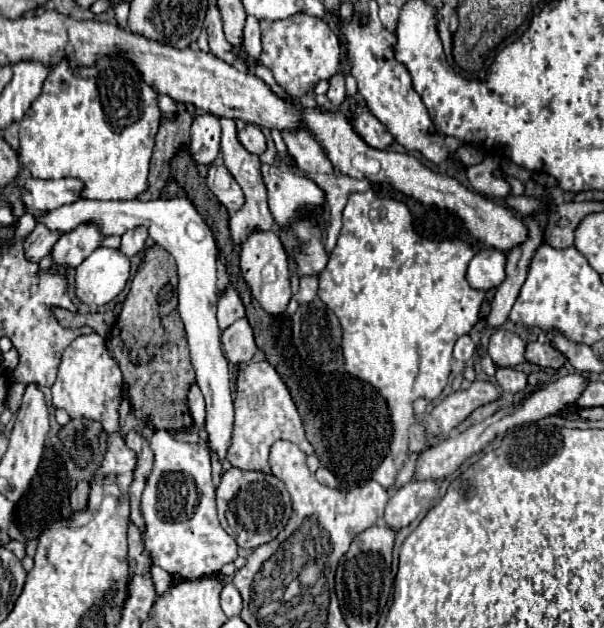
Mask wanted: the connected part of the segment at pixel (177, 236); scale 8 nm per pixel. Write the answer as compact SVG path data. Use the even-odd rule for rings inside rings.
M173 197L173 199L155 199L155 201L79 201L67 207L59 207L55 211L49 211L41 217L37 217L39 223L45 223L51 229L59 229L63 233L75 229L81 223L95 223L99 225L103 235L123 235L125 231L137 227L137 225L145 225L149 229L151 239L161 245L163 249L167 249L179 267L179 313L181 319L185 323L185 331L187 331L187 339L189 339L189 349L191 349L191 363L197 375L197 385L201 387L201 393L205 397L207 403L207 417L205 417L205 431L207 431L207 443L205 447L211 449L217 457L219 463L223 463L227 459L227 451L231 447L231 437L233 437L233 397L231 397L231 389L229 389L229 369L227 369L227 359L221 351L221 331L217 327L217 317L215 317L215 309L217 309L217 245L213 239L211 229L207 227L207 223L201 219L201 215L195 211L193 203L185 197Z

